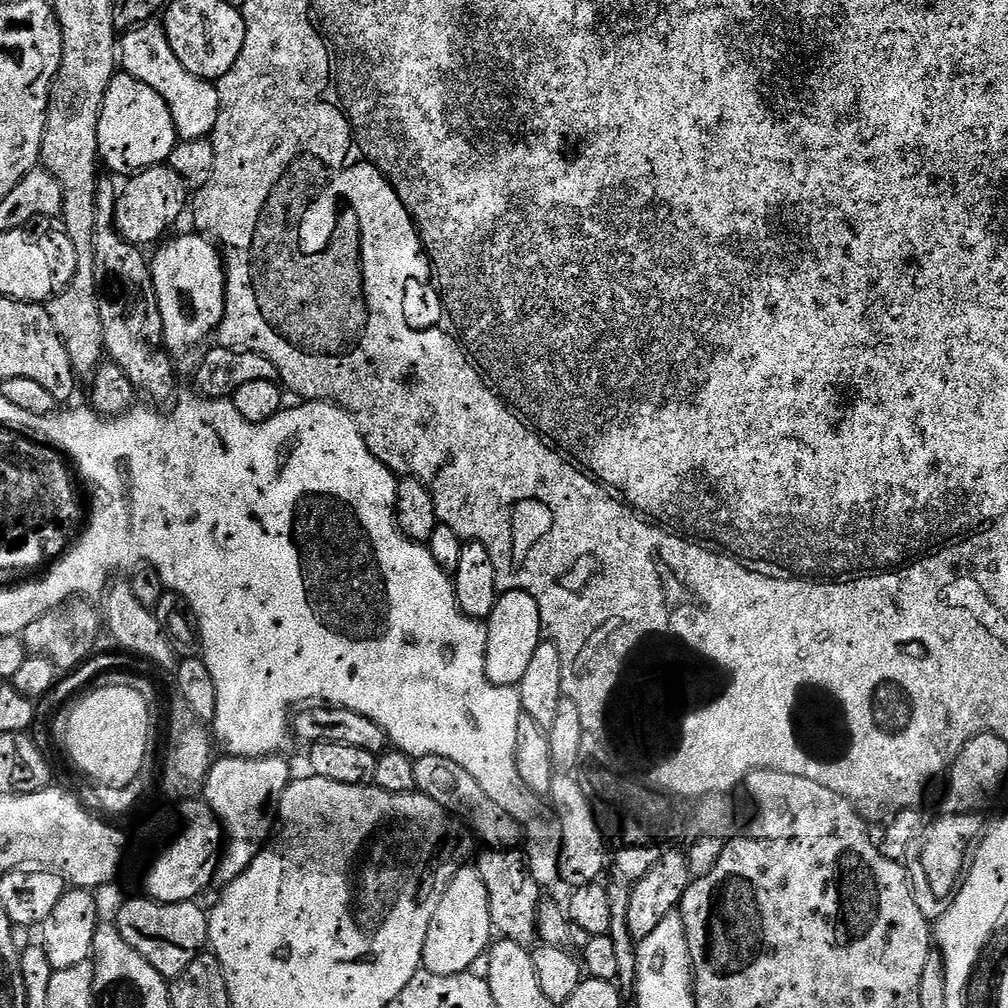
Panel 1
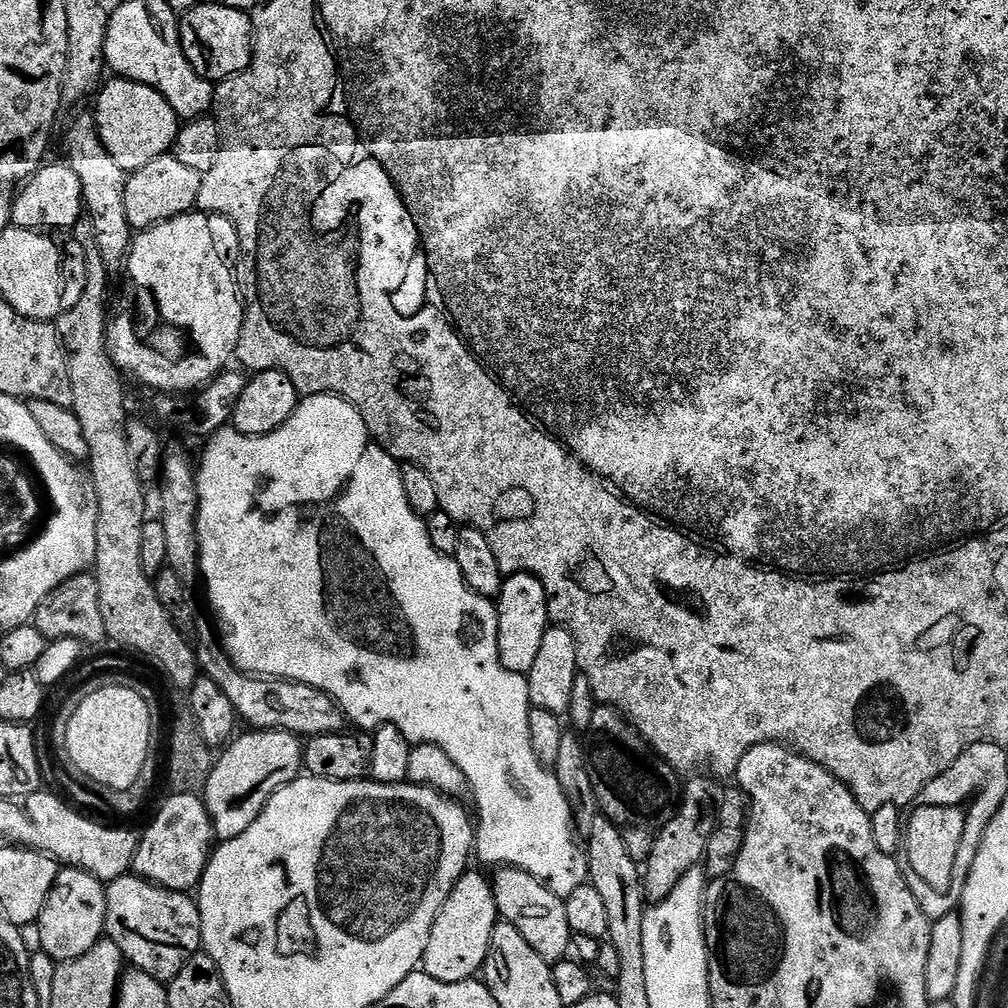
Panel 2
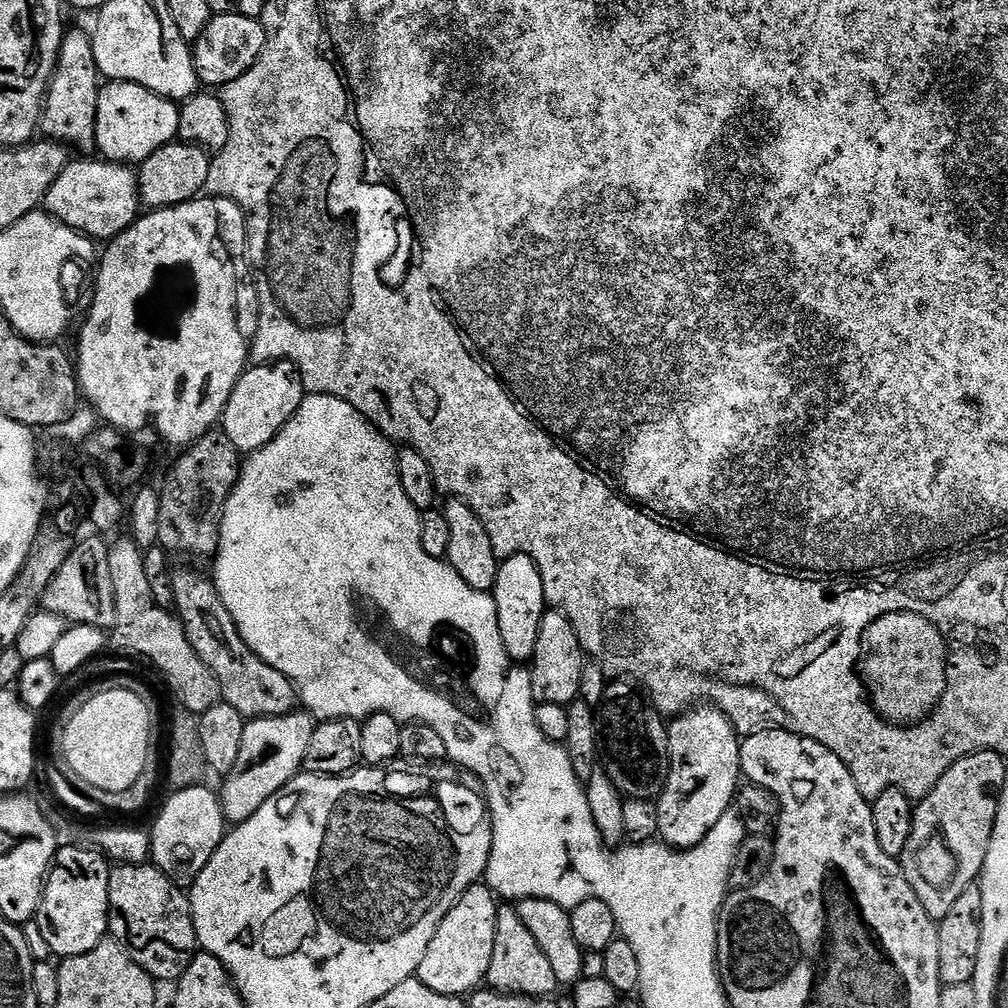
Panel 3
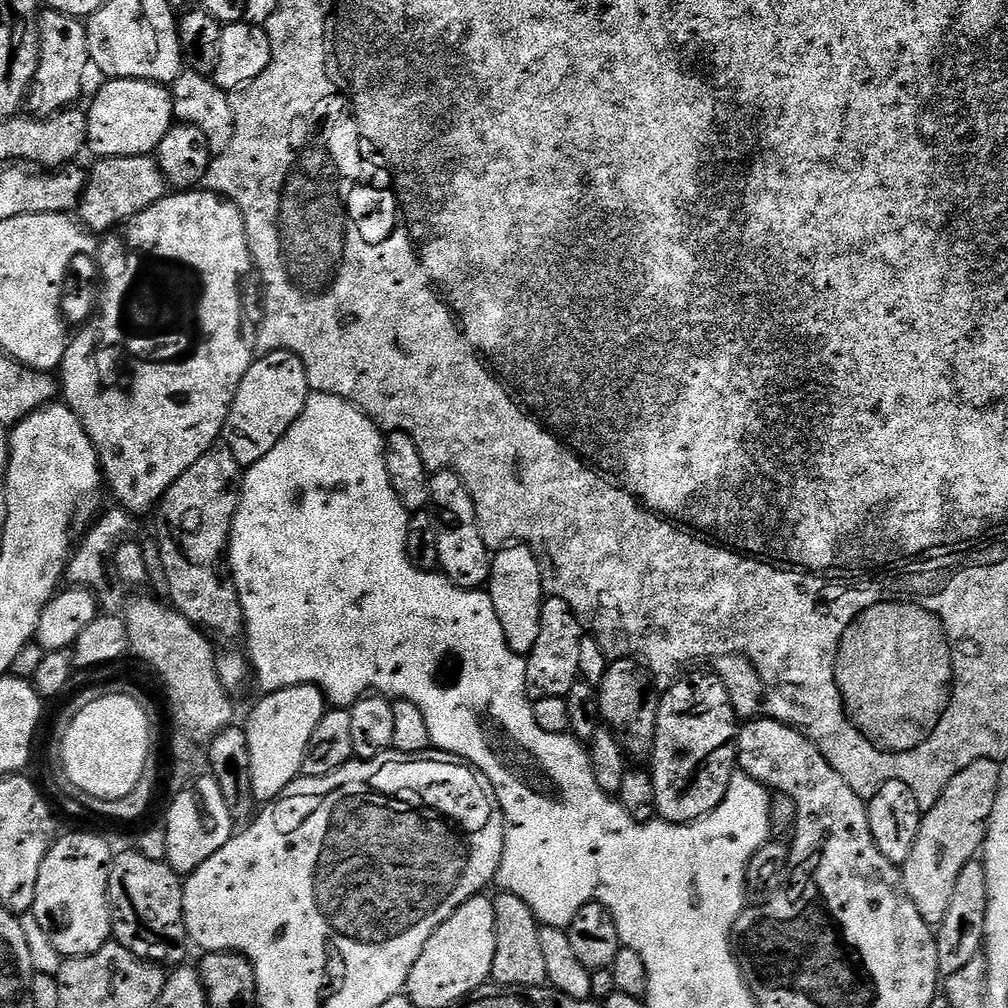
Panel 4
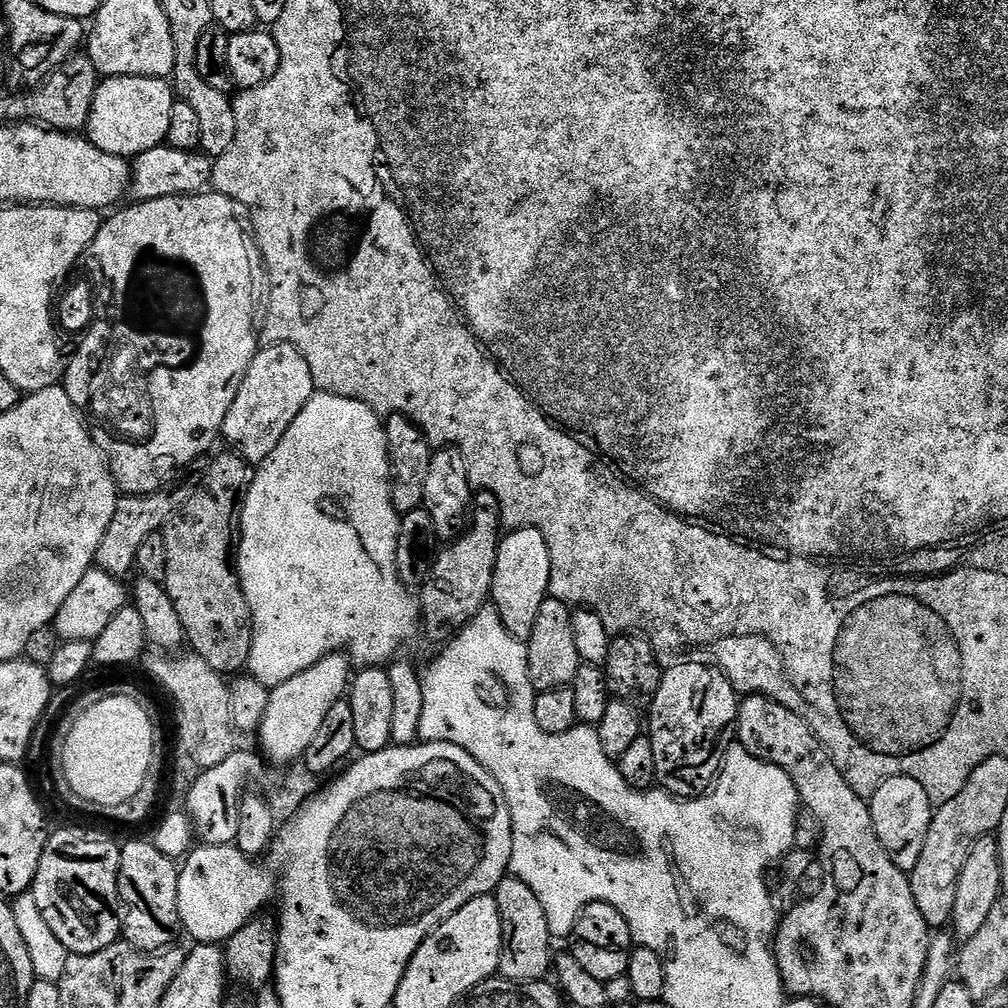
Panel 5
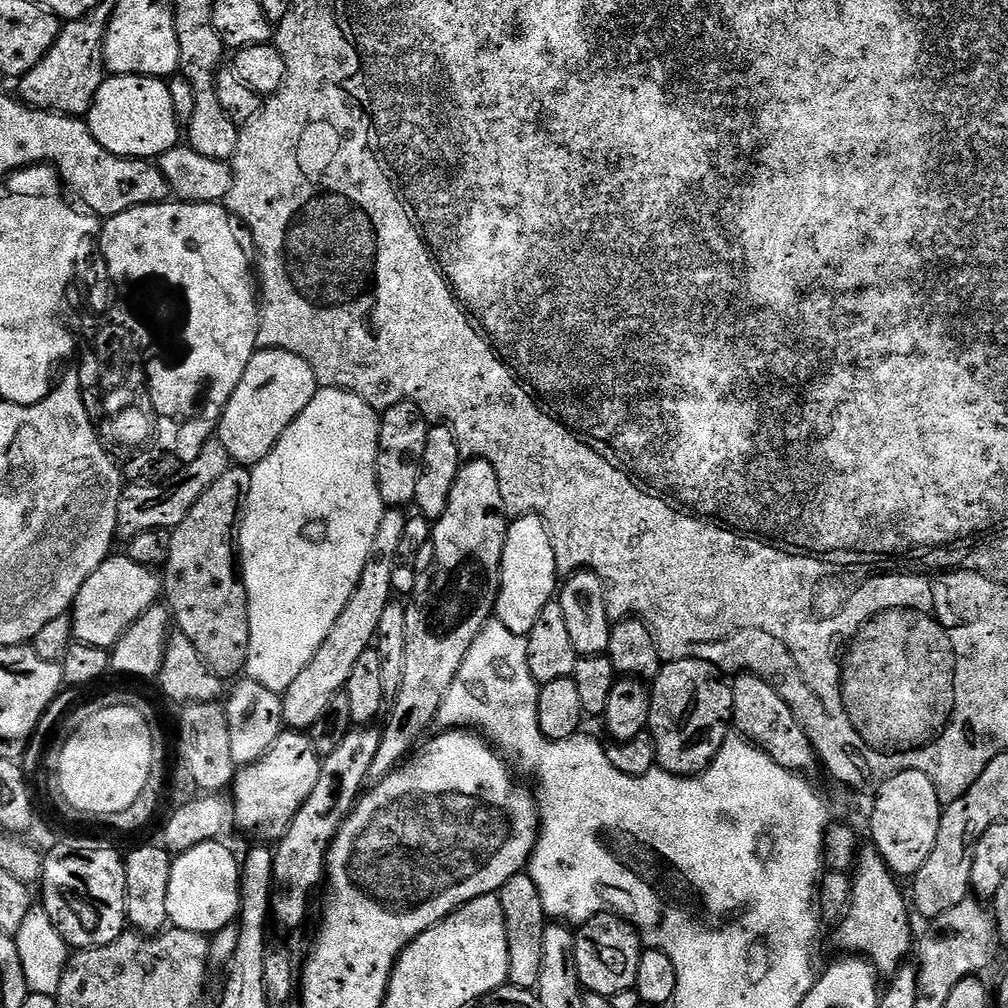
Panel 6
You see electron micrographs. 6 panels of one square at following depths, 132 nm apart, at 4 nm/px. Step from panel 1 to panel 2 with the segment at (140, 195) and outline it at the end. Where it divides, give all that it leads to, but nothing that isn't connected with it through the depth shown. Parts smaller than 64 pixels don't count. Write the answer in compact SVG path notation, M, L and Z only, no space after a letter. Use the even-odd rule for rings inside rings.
M171 154L154 158L154 162L142 166L142 170L128 176L124 191L126 222L130 222L130 226L136 232L145 232L155 224L185 216L187 212L196 208L201 179L201 172L190 170L190 166L178 162L178 158Z

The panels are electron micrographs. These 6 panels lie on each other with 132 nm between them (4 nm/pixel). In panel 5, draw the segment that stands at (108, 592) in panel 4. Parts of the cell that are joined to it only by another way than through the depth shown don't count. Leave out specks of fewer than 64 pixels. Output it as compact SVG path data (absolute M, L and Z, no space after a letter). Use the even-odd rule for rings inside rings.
M168 491L151 492L149 496L121 495L117 499L114 518L102 538L102 546L98 546L95 567L117 578L124 578L128 571L131 573L135 569L136 555L142 542L146 542L150 534L160 532L164 523L184 507L185 493Z

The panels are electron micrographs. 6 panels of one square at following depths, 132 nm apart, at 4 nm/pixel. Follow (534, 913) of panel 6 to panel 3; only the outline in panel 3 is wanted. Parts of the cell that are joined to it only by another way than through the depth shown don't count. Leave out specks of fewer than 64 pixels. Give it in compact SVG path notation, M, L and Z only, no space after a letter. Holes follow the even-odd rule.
M497 907L494 954L490 954L490 970L486 977L486 984L489 989L517 996L548 998L555 993L552 991L557 991L558 985L554 978L554 969L550 966L550 958L542 954L542 946L538 946L534 934L526 930L515 907Z

